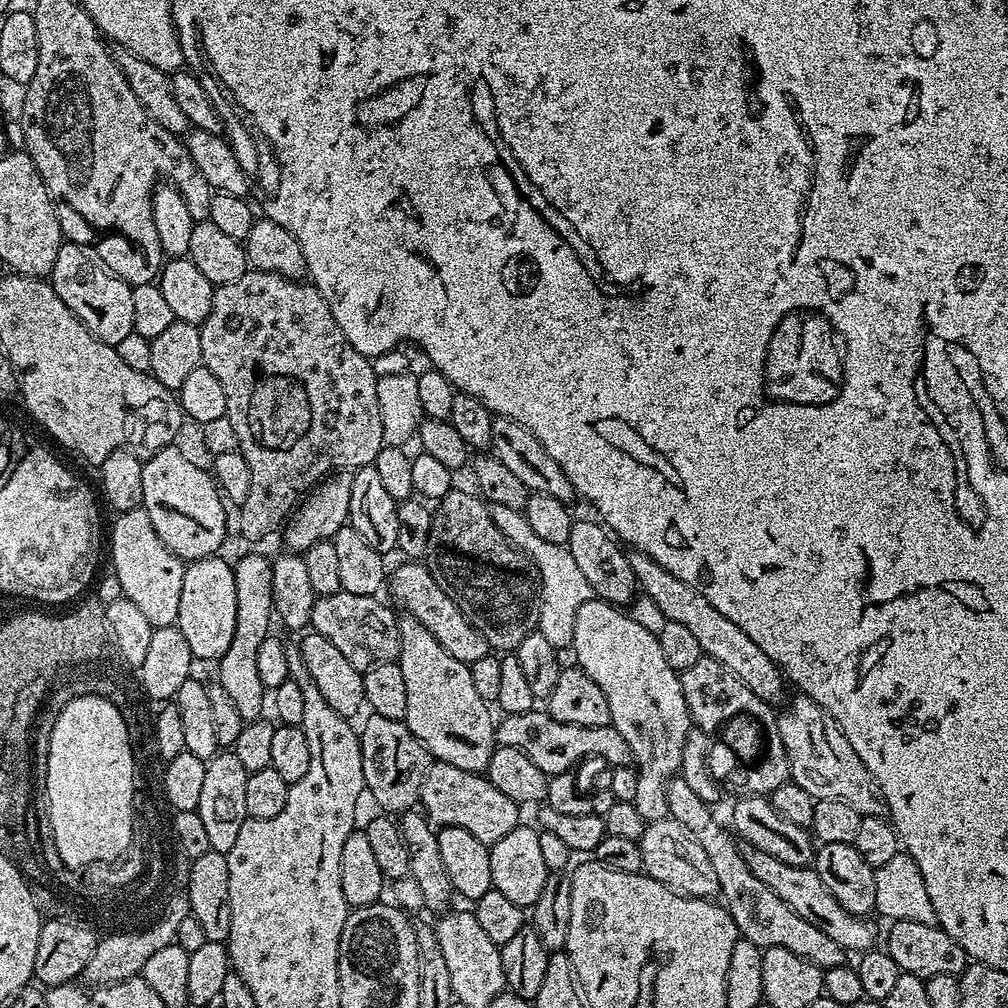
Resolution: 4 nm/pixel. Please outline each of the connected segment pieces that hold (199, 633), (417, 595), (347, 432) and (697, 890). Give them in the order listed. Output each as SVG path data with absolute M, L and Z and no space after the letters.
M223 555L207 556L201 560L193 560L183 569L180 578L180 597L178 598L178 614L174 617L175 627L182 630L182 638L190 645L190 654L197 660L219 662L222 654L230 647L234 638L234 626L238 622L238 594L234 586L234 568L223 560Z
M400 563L404 564L398 565L393 572L391 569L390 575L387 577L386 592L389 592L404 607L403 611L418 622L422 622L422 626L426 626L426 630L430 630L430 634L434 634L434 638L438 638L442 650L446 650L446 654L454 654L454 658L458 658L458 662L469 665L478 662L478 658L489 655L490 649L486 638L482 638L482 634L478 634L478 630L469 626L468 620L462 614L462 610L458 610L458 606L450 598L450 594L446 594L446 590L442 590L442 586L438 586L438 582L434 582L427 563Z
M249 270L238 278L238 282L219 285L212 293L210 314L199 325L202 338L202 364L222 382L222 390L226 390L226 424L232 427L236 435L239 451L244 453L246 462L250 462L250 494L246 494L246 502L239 505L240 532L248 540L264 540L271 532L279 533L282 525L292 515L300 501L329 474L341 470L366 468L376 463L376 455L385 447L382 430L382 410L378 406L378 372L372 369L373 361L363 356L342 334L342 326L334 322L334 314L330 314L330 306L322 298L320 291L311 282L291 280L280 276L277 272L257 272Z
M669 818L648 824L638 843L642 850L644 872L668 888L673 888L679 896L712 898L719 893L718 878L714 878L710 858L706 858L702 846L698 846L694 834L690 834L682 822Z

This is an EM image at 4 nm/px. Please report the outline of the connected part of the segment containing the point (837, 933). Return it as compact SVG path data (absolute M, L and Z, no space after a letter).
M741 843L739 850L746 866L750 866L750 874L754 874L754 878L759 878L765 886L770 886L770 890L774 890L774 894L778 894L778 898L782 898L782 902L786 902L786 906L794 910L794 914L806 918L810 926L815 926L822 930L822 934L834 938L834 942L838 942L838 946L842 946L845 953L863 954L877 947L876 928L871 924L871 919L847 912L838 902L838 898L834 898L834 894L826 890L815 867L790 866L790 862L782 862L782 858L774 858L774 854L766 854L766 850L758 850L758 846L753 844Z

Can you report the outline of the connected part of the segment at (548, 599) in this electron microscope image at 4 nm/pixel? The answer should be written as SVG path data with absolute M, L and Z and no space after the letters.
M491 505L494 526L506 534L511 544L517 545L520 551L525 552L533 560L540 571L540 623L538 630L546 642L550 642L557 650L564 650L572 643L574 634L574 618L578 618L578 606L582 602L593 599L590 582L578 570L574 558L570 558L567 547L563 544L546 542L534 534L530 522L526 522L523 512L510 510L510 506Z

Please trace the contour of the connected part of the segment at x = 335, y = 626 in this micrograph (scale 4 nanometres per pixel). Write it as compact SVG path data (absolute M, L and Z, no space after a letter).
M338 591L329 596L317 596L312 611L311 631L322 634L346 657L350 666L362 674L379 664L390 664L400 659L400 621L380 601L379 595L350 594Z

